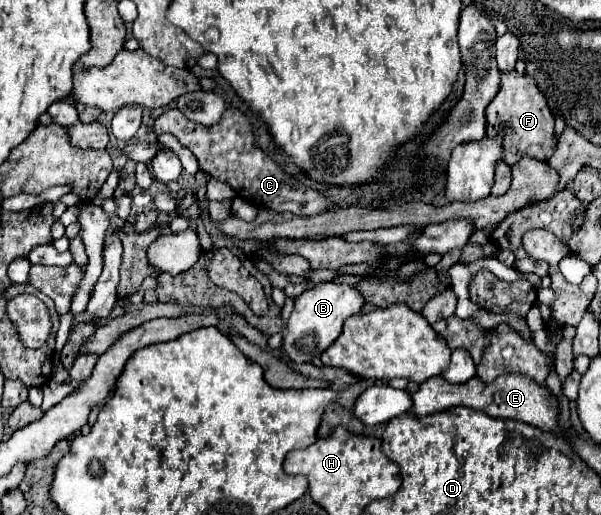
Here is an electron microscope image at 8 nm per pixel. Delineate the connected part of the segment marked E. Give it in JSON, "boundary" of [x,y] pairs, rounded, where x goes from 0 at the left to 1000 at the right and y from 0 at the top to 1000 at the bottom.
{"boundary":[[[837,728],[837,732],[824,736],[824,744],[817,744],[817,748],[807,748],[797,732],[787,732],[770,748],[750,748],[737,732],[717,732],[717,736],[700,744],[700,751],[684,767],[684,775],[687,775],[687,786],[684,786],[684,794],[677,802],[691,806],[691,810],[724,806],[730,798],[770,786],[770,790],[804,798],[804,802],[810,802],[817,810],[864,814],[864,817],[890,825],[890,829],[897,829],[903,837],[933,841],[927,833],[930,779],[910,755],[897,751],[894,744],[884,744],[884,736],[877,736],[874,728]]]}

